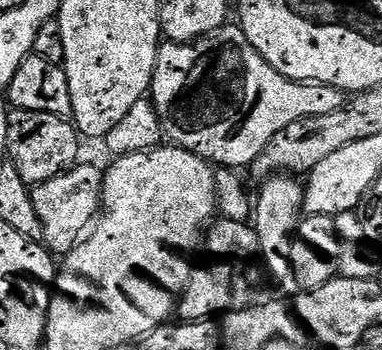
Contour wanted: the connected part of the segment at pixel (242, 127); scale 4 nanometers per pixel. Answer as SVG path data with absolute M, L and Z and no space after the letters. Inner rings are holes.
M226 23L193 41L166 40L162 44L155 59L151 100L161 120L164 136L168 140L170 137L176 148L197 153L214 167L241 171L244 165L245 168L252 166L263 147L267 147L283 127L291 127L291 123L299 123L299 119L311 115L339 111L339 107L347 103L347 94L344 89L323 83L292 81L287 79L287 75L279 75L279 71L275 71L275 67L271 67L255 47L251 47L240 24Z

